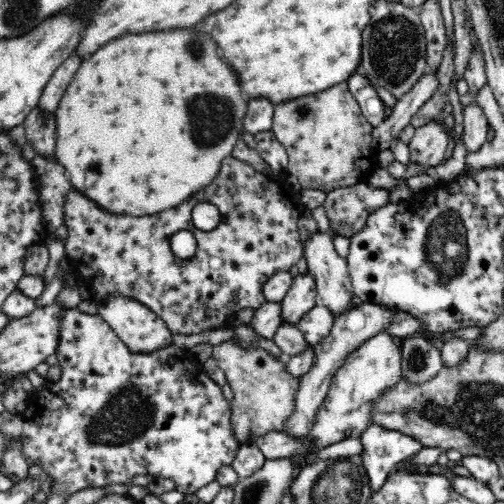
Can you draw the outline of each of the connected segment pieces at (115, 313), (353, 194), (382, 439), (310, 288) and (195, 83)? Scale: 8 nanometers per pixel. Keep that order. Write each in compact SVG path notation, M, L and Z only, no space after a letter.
M112 296L106 302L98 303L98 314L113 328L120 340L136 354L150 354L167 349L173 344L173 334L167 324L152 310L136 300Z
M367 182L330 191L323 206L333 237L349 240L365 226L368 216L388 204L388 191Z
M374 423L359 438L362 443L362 465L374 493L381 489L391 470L399 463L410 460L423 447L407 434Z
M309 273L304 277L299 275L292 281L292 288L288 290L288 294L281 304L282 325L290 323L290 325L297 327L304 314L307 314L318 304L316 284L313 277Z
M168 30L168 32L152 32L152 34L138 34L138 36L124 35L108 46L102 46L100 52L92 54L92 58L84 60L70 84L60 99L58 108L54 112L54 127L56 127L56 142L54 156L58 166L64 168L68 183L72 189L88 197L90 201L98 204L100 209L116 215L127 217L141 217L155 215L168 209L176 208L180 203L190 199L195 192L202 190L216 178L221 162L234 150L236 140L242 132L242 122L246 116L248 102L242 98L238 78L220 60L218 48L210 42L210 36L202 36L196 30Z

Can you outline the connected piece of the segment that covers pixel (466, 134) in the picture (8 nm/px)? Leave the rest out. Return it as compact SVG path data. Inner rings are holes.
M468 105L463 110L462 143L466 154L475 153L485 142L489 122L484 111L478 105Z

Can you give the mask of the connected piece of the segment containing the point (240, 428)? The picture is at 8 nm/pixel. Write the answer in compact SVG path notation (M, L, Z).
M231 338L213 345L212 358L226 374L234 392L234 399L231 401L232 426L241 444L250 445L255 438L260 438L267 432L282 431L288 414L294 412L294 398L299 382L286 371L286 362L273 358L262 347L238 347Z

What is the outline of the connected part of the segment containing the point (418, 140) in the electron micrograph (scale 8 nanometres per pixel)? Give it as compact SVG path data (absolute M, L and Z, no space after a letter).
M436 122L415 128L415 134L408 143L408 166L415 164L430 168L443 163L446 160L448 140L444 130Z

